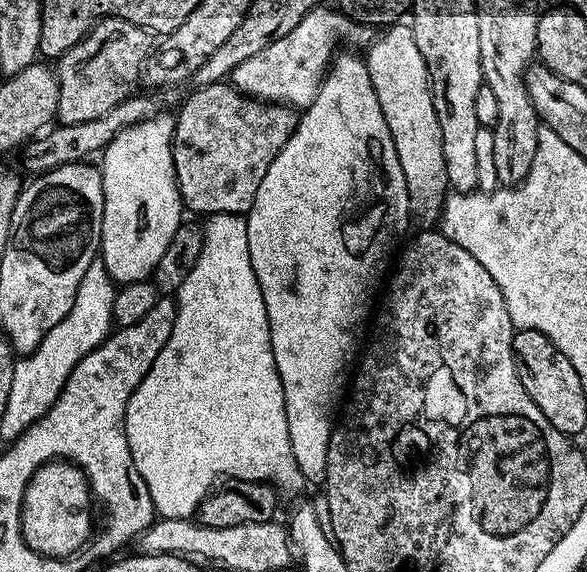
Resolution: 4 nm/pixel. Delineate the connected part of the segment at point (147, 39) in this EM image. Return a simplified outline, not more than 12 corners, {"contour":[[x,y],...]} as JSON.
{"contour":[[98,21],[57,57],[58,124],[108,114],[139,87],[151,33]]}

